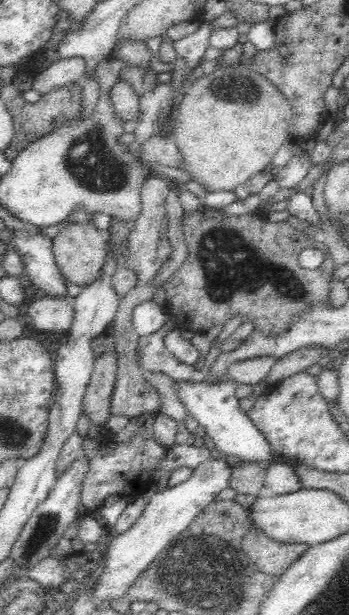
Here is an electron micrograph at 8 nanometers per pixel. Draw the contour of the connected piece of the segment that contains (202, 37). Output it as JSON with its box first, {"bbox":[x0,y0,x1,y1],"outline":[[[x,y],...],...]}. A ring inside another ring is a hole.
{"bbox":[173,21,214,69],"outline":[[[212,21],[200,22],[195,32],[184,36],[182,39],[173,40],[173,47],[178,57],[184,57],[187,63],[187,69],[194,67],[206,49],[208,49],[209,37],[214,31]]]}

